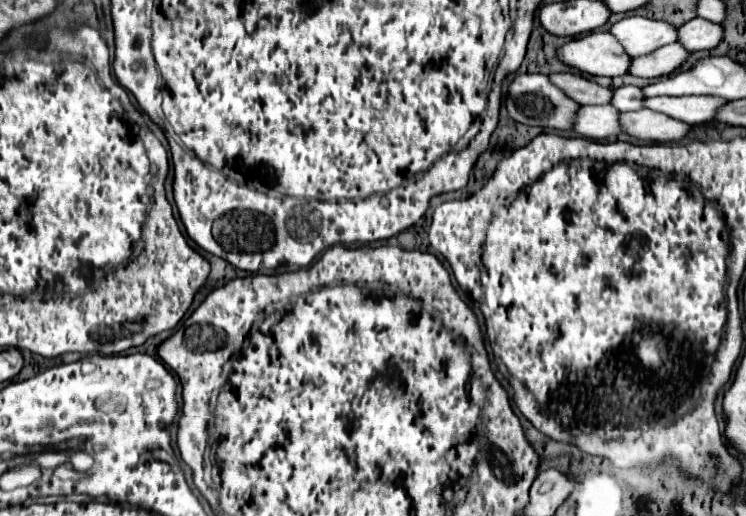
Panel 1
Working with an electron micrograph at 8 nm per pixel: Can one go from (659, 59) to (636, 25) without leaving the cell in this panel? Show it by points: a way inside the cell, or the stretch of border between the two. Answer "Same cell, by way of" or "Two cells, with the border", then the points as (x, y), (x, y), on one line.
Two cells, with the border (631, 58), (651, 54), (654, 50), (660, 49), (662, 46), (667, 46), (668, 44), (673, 44), (677, 41)

